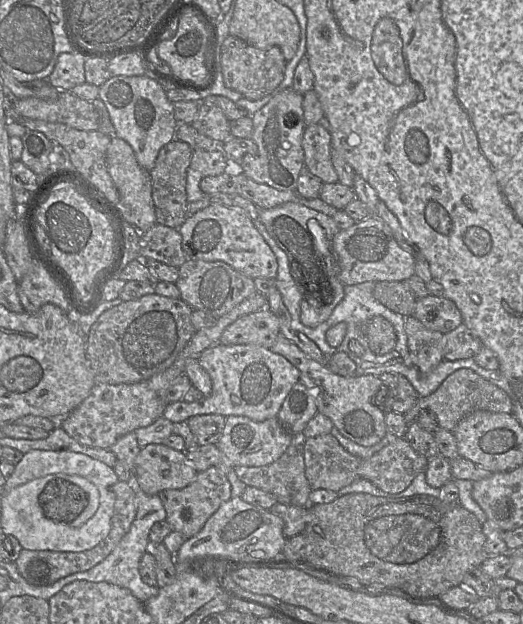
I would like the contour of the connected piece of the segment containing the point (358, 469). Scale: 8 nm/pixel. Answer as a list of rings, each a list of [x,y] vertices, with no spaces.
[[[331,433],[305,438],[303,450],[305,475],[310,487],[334,492],[359,479],[366,479],[384,492],[400,494],[428,467],[428,459],[417,453],[405,438],[397,438],[368,458],[349,453]]]

